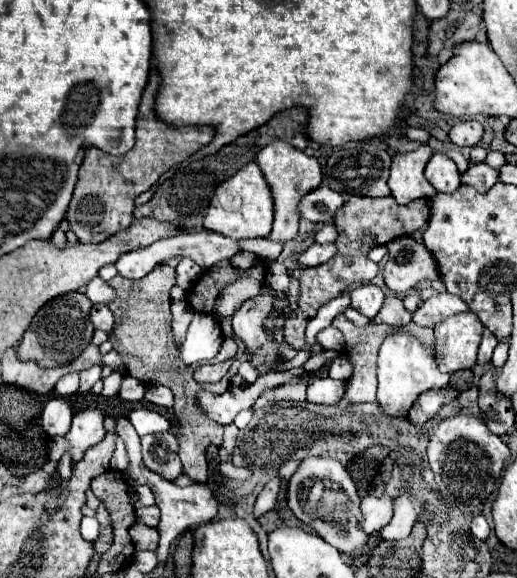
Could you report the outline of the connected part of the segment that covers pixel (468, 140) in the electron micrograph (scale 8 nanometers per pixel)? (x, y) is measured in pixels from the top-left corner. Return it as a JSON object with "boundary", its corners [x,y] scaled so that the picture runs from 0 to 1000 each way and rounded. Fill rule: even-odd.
{"boundary":[[[890,209],[874,220],[867,237],[886,254],[917,254],[928,247],[932,230],[936,230],[936,223],[925,209]]]}

